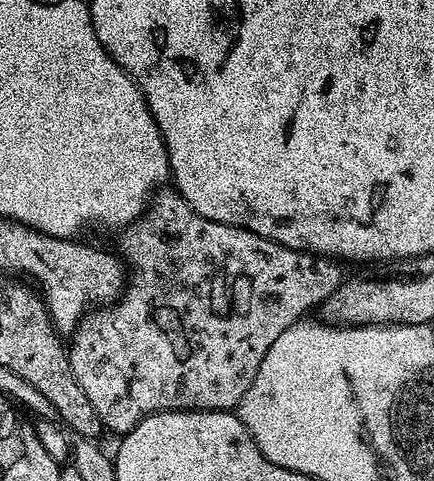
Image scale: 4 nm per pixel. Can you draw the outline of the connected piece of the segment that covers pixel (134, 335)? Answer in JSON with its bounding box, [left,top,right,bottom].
[68,190,344,433]

